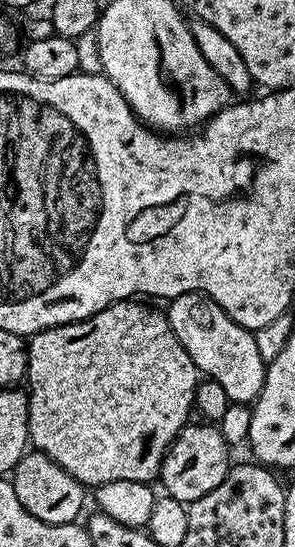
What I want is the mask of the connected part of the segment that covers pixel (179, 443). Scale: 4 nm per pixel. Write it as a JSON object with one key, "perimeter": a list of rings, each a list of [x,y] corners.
{"perimeter":[[[186,425],[169,446],[169,450],[165,452],[165,460],[161,463],[159,476],[159,483],[165,486],[164,494],[186,505],[199,501],[204,494],[215,489],[231,468],[231,447],[221,436],[220,430],[213,425],[193,426]]]}

